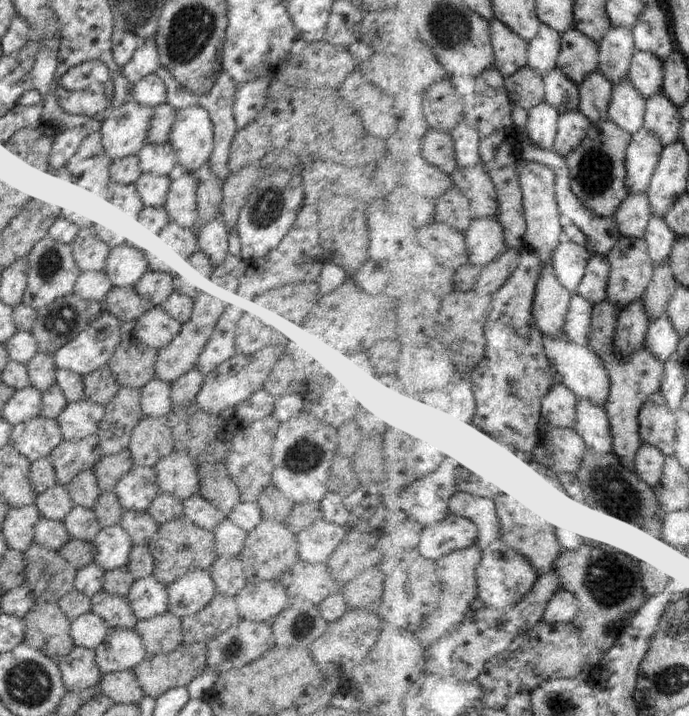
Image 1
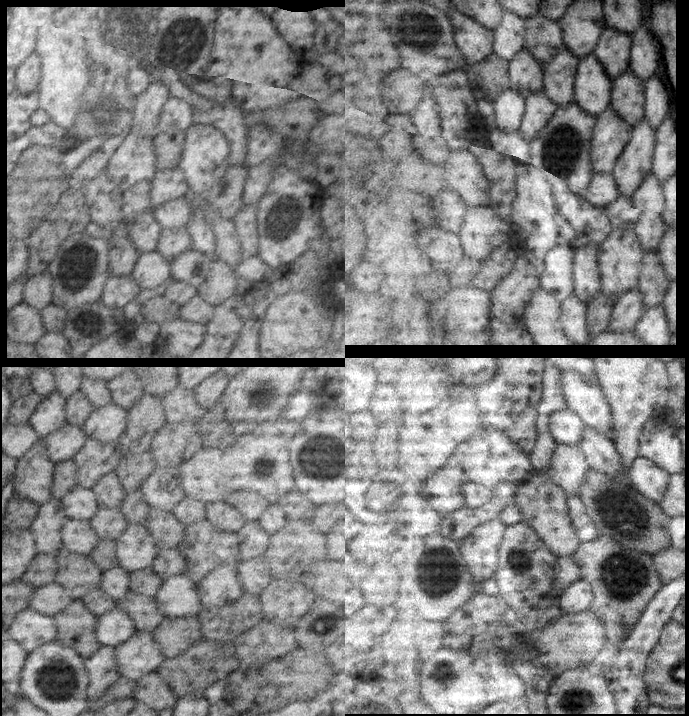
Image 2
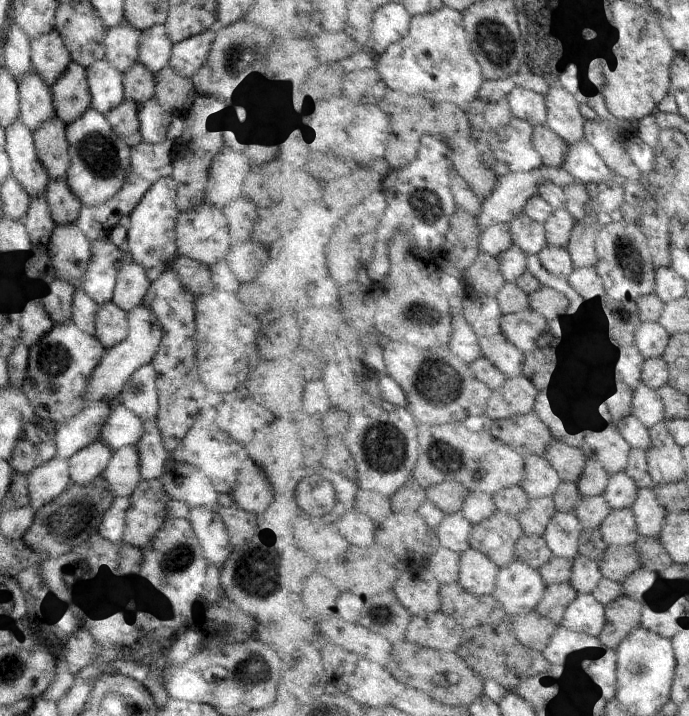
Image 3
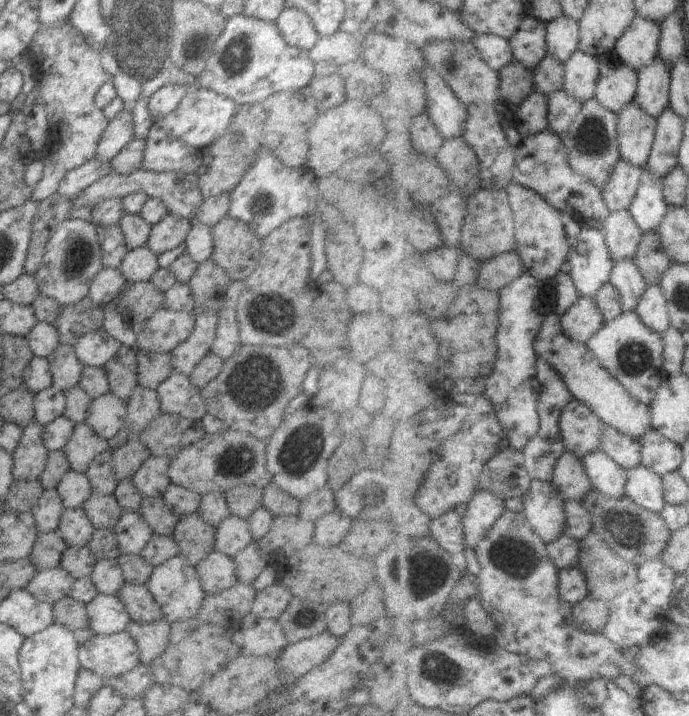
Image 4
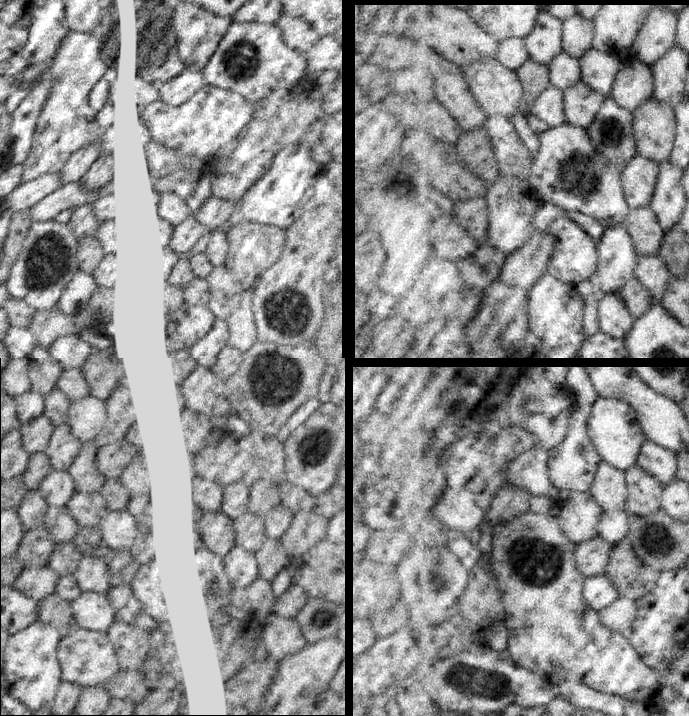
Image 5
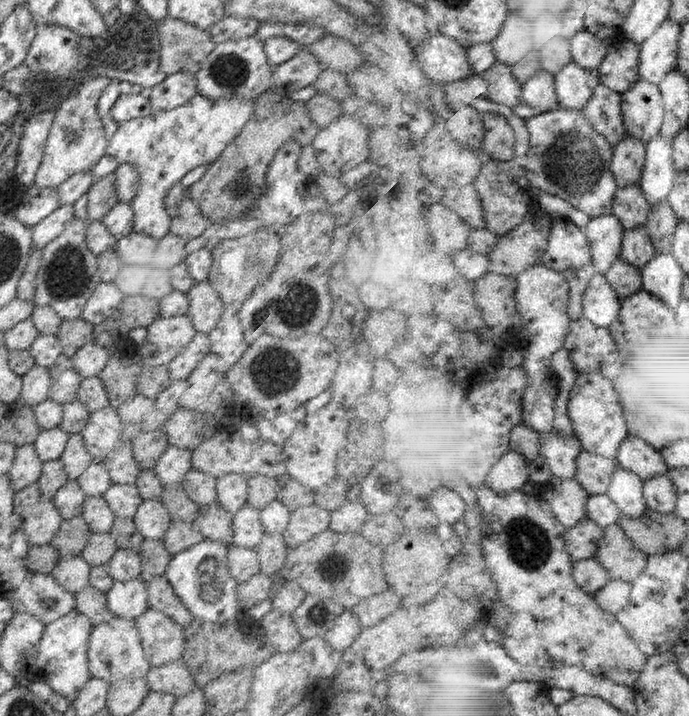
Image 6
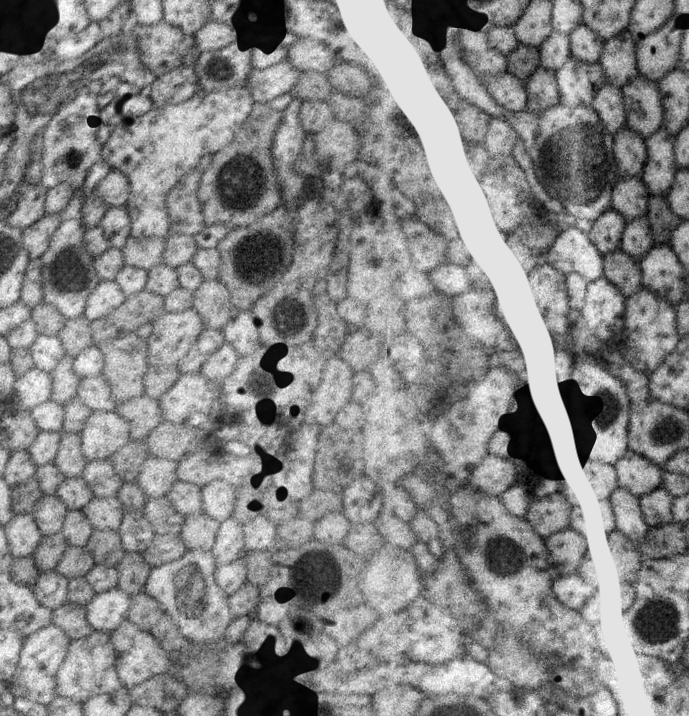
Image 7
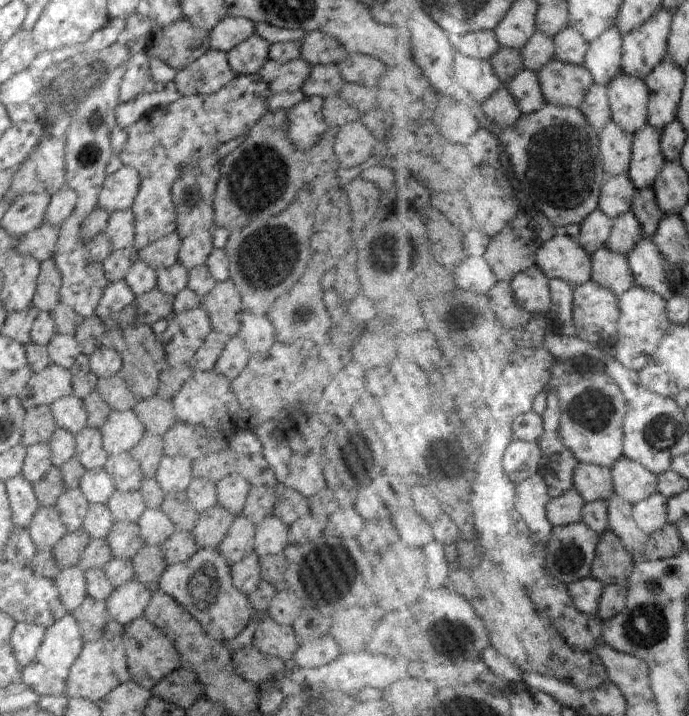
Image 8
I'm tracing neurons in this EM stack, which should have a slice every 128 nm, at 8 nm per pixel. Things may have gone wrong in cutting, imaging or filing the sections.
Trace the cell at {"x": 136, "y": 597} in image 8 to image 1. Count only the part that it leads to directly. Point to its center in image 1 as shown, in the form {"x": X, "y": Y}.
{"x": 88, "y": 631}

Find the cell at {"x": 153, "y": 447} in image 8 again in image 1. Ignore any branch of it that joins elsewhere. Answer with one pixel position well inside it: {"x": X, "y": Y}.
{"x": 109, "y": 469}

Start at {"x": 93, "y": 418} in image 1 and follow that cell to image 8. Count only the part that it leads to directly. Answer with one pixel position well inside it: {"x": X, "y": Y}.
{"x": 122, "y": 430}

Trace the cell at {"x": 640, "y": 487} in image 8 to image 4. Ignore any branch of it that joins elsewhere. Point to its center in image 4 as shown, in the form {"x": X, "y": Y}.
{"x": 626, "y": 450}

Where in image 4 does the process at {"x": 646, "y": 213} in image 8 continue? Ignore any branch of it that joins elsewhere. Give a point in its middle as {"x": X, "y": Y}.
{"x": 652, "y": 258}

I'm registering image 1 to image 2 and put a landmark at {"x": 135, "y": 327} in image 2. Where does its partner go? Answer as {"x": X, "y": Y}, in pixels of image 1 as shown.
{"x": 110, "y": 326}

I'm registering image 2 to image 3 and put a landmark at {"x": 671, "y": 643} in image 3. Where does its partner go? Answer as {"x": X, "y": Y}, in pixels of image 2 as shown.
{"x": 32, "y": 656}

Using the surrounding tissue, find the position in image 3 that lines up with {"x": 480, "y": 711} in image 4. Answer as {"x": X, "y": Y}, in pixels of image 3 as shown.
{"x": 208, "y": 711}

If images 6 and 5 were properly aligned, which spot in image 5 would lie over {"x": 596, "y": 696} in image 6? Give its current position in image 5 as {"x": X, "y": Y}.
{"x": 602, "y": 712}

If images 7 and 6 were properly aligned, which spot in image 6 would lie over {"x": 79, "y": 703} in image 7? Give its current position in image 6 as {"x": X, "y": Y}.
{"x": 104, "y": 689}

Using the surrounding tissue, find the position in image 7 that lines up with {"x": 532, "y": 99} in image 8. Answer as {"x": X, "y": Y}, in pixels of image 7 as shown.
{"x": 546, "y": 93}

